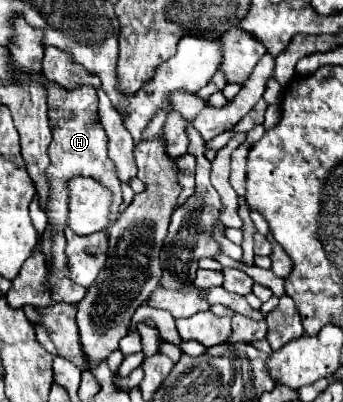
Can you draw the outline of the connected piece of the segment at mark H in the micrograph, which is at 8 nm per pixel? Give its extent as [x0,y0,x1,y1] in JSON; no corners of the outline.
[46,82,122,304]

